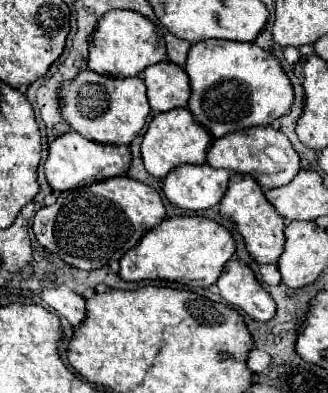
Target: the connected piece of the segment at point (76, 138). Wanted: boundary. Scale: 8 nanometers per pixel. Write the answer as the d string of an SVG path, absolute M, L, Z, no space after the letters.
M72 131L72 133L60 135L56 141L50 143L44 171L46 171L48 185L54 191L68 191L68 189L92 185L92 183L108 179L108 177L126 175L130 161L132 161L132 157L130 157L128 145L102 145L96 141L88 141L82 135Z

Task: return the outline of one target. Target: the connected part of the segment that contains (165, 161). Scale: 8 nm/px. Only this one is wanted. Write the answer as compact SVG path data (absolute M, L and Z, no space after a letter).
M186 107L170 109L166 113L156 113L154 119L150 121L148 131L144 133L144 141L142 141L144 167L156 179L164 179L168 175L168 171L178 165L184 165L184 163L202 165L202 163L206 163L206 153L208 153L210 141L212 141L212 135L200 123L196 123L194 115Z

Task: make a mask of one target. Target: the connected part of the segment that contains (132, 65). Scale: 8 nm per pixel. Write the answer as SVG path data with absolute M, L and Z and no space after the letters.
M108 11L96 25L90 39L88 67L96 73L112 77L138 77L148 65L160 63L166 57L164 39L156 35L152 21L136 11Z

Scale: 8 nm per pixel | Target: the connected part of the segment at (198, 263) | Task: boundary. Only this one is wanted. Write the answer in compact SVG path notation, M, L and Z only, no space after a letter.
M202 215L168 217L148 231L144 239L124 255L124 259L120 259L120 277L124 281L164 279L184 285L196 281L202 283L202 287L208 287L218 281L224 263L234 255L234 251L234 239L220 223Z

